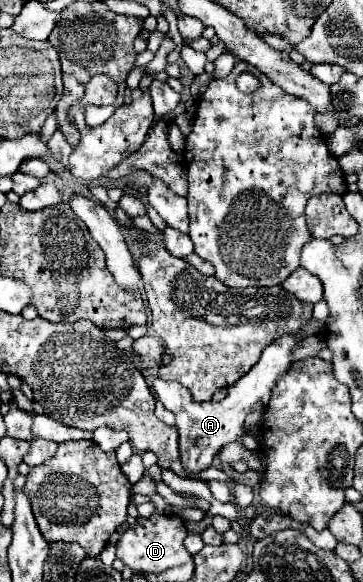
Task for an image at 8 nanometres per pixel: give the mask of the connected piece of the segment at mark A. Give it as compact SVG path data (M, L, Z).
M285 336L285 338L279 338L275 344L271 344L267 350L263 350L261 360L251 368L251 372L247 376L243 376L231 388L227 388L227 396L221 402L201 402L199 404L191 398L191 392L185 386L181 386L179 382L165 382L161 378L153 380L157 398L165 404L167 410L171 410L175 414L175 428L179 432L179 454L181 454L179 460L187 472L197 474L197 472L209 468L213 464L213 460L217 458L217 454L221 452L223 444L229 444L229 442L241 442L247 450L259 448L259 437L254 433L249 434L243 426L245 416L249 412L267 408L271 388L277 384L279 376L283 376L283 372L287 372L287 368L291 366L289 364L291 350L301 340L303 340L303 336Z

